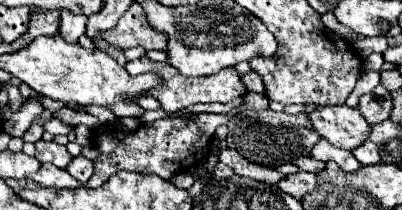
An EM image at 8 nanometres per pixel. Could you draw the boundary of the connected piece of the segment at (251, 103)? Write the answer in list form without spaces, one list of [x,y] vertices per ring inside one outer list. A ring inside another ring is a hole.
[[[247,92],[247,96],[243,96],[243,104],[241,106],[243,108],[249,108],[249,110],[263,110],[263,108],[267,108],[267,104],[269,104],[267,96]]]

